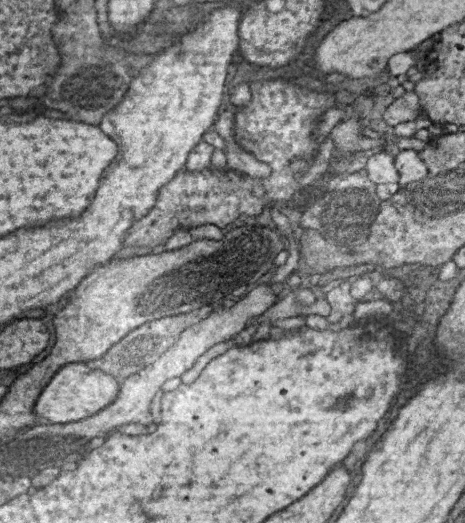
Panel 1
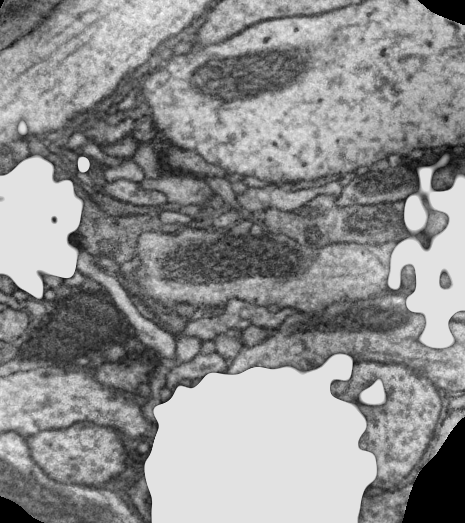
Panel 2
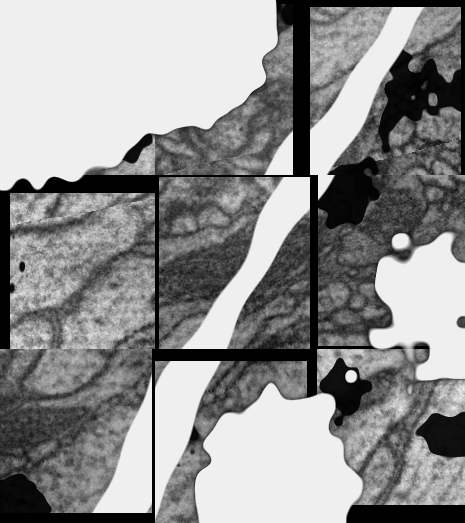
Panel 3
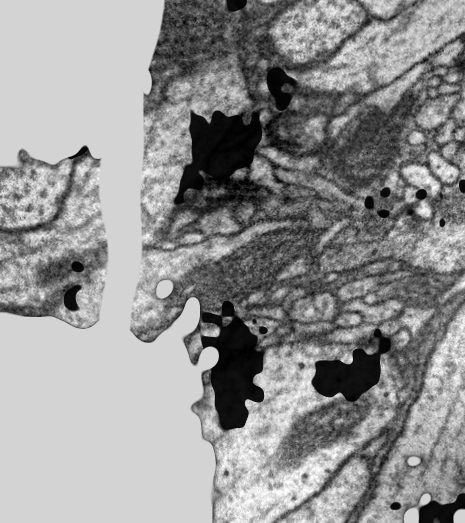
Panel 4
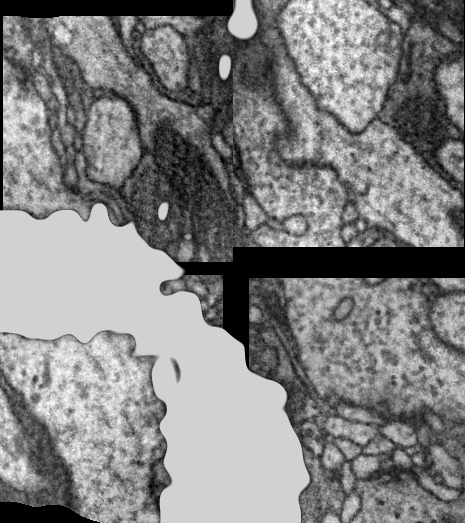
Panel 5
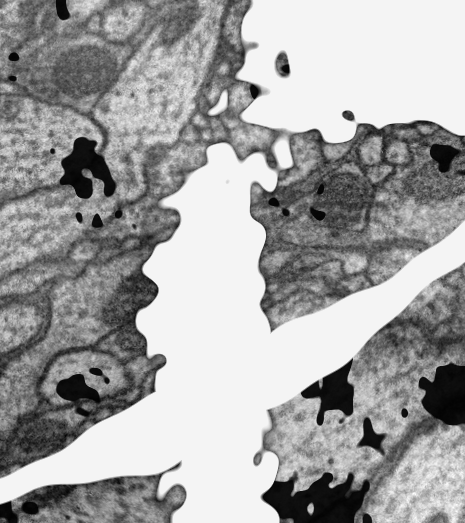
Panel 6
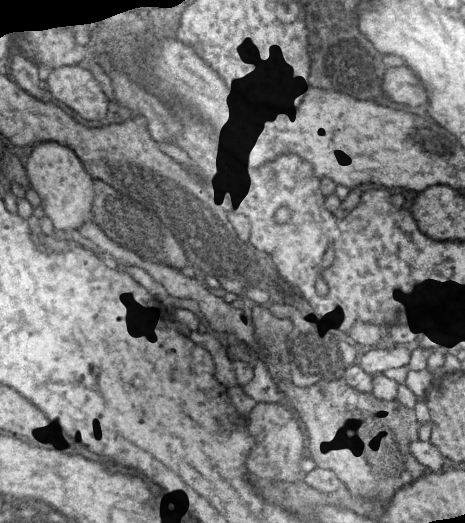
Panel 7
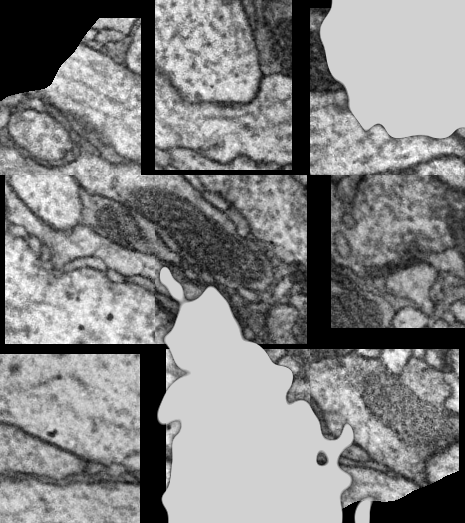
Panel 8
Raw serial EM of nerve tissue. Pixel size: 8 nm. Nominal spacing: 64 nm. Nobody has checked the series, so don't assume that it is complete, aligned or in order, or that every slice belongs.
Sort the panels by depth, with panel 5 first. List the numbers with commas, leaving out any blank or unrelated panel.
5, 7, 6, 8, 1, 3, 4, 2

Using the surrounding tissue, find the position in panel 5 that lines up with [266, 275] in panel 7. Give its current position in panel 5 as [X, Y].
[273, 304]

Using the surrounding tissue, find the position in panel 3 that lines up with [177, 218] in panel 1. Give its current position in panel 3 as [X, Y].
[184, 207]

